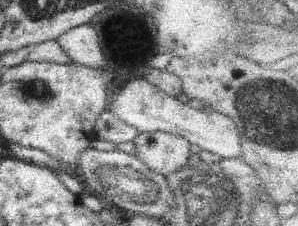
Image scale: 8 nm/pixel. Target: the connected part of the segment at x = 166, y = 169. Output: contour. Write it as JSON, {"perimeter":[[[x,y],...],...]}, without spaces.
{"perimeter":[[[161,131],[138,133],[132,140],[133,155],[157,174],[169,176],[187,163],[189,141],[174,134]]]}

